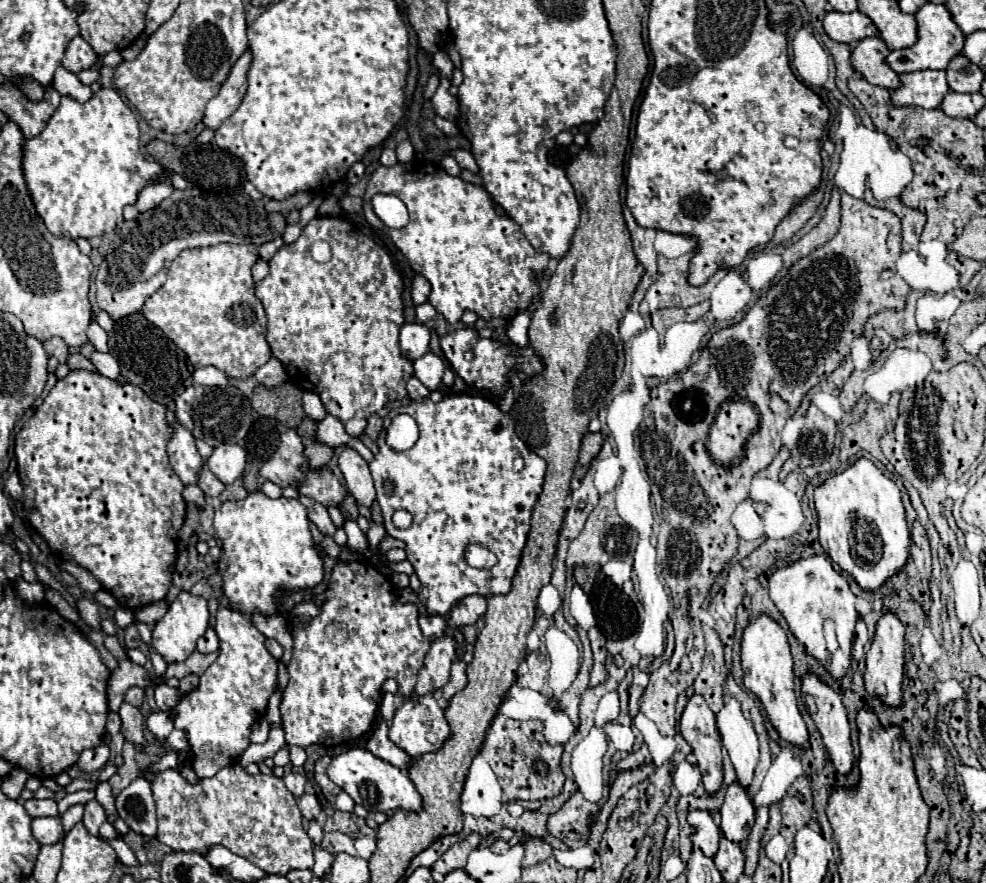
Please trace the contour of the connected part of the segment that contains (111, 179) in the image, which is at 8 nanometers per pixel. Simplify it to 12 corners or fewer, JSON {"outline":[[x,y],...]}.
{"outline":[[118,90],[62,98],[24,142],[52,234],[112,232],[146,182]]}

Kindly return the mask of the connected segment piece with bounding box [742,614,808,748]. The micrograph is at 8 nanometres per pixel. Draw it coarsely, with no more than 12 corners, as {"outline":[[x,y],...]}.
{"outline":[[768,614],[742,634],[744,686],[782,740],[808,748],[786,632]]}

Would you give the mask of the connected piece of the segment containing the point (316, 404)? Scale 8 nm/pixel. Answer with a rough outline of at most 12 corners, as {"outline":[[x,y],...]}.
{"outline":[[306,392],[302,406],[310,420],[324,420],[318,394]]}

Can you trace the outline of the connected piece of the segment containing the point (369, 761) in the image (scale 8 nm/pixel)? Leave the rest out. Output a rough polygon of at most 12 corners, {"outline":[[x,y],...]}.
{"outline":[[364,748],[332,758],[328,778],[368,812],[420,810],[396,766]]}

